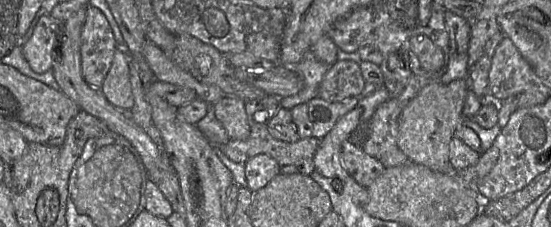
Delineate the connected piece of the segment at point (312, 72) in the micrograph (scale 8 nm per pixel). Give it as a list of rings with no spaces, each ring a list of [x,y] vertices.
[[[310,51],[298,63],[284,66],[302,79],[303,86],[297,94],[279,98],[280,107],[291,110],[317,97],[320,82],[330,66],[317,60]]]

